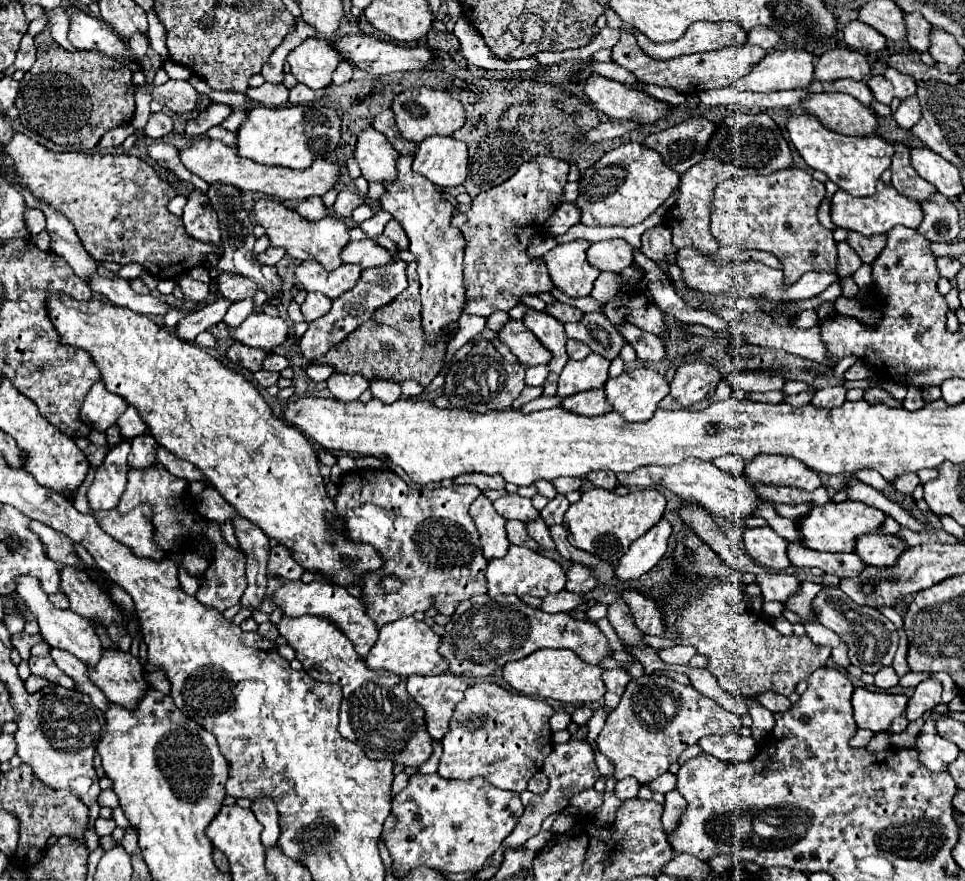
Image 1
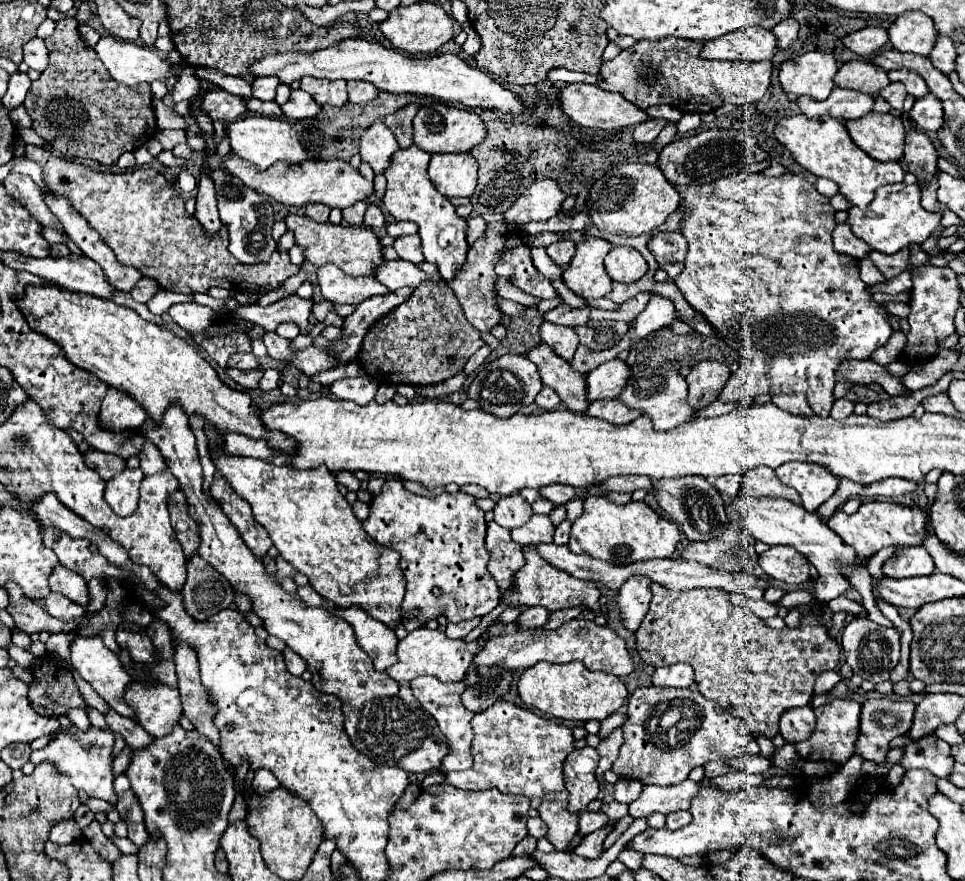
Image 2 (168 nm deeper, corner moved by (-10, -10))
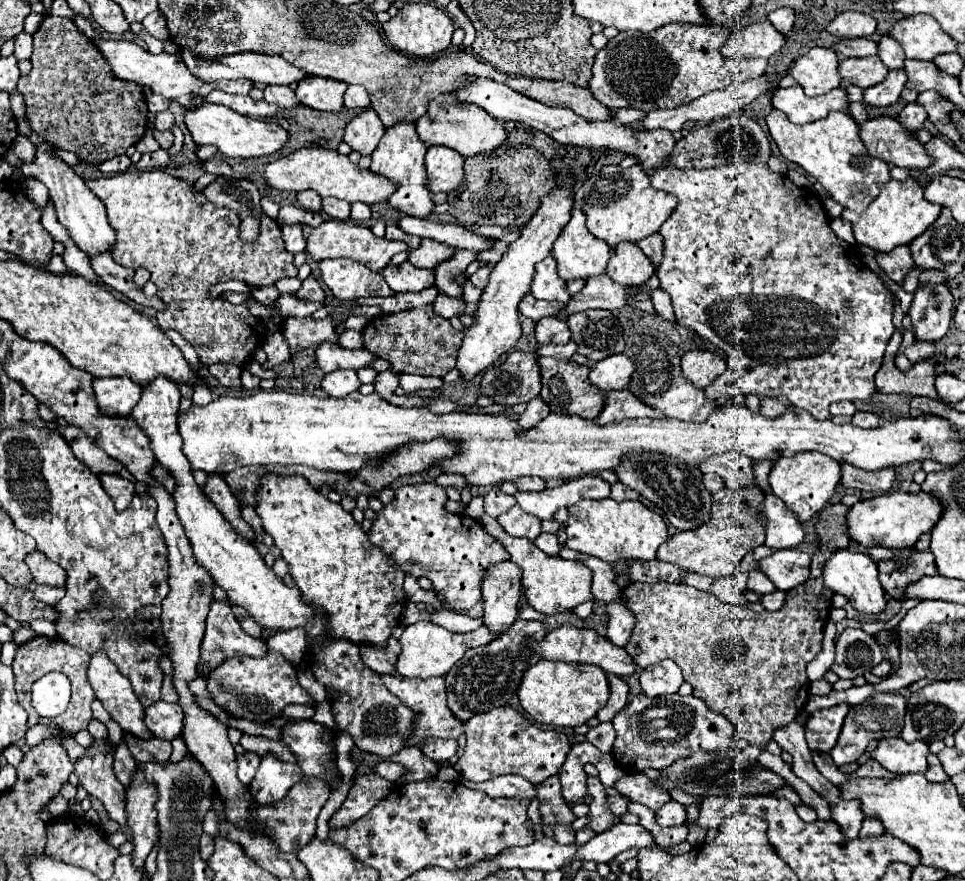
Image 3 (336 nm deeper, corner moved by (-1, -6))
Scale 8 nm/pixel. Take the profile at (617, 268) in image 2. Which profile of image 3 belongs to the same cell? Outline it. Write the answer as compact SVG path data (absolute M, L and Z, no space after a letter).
M620 242L606 266L606 274L616 284L634 288L644 284L654 272L656 266L634 242Z

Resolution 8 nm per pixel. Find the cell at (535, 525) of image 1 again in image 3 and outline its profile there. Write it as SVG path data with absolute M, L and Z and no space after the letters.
M518 504L512 506L508 512L500 514L498 522L510 536L524 536L528 540L534 540L542 532L540 530L542 520L538 516L532 516L532 514L524 512Z

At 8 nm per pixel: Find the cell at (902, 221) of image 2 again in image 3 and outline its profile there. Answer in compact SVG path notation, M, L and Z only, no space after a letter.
M906 178L886 182L878 198L862 214L856 214L854 210L844 210L842 218L852 224L854 238L862 246L870 246L876 252L890 252L896 246L910 244L914 238L918 238L928 226L934 224L934 220L940 216L940 210L942 206L930 204L924 198L924 188L914 178Z

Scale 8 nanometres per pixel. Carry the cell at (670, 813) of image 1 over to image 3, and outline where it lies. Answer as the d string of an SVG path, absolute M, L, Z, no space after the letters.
M670 800L656 812L656 822L660 826L680 826L686 822L686 808L682 804Z

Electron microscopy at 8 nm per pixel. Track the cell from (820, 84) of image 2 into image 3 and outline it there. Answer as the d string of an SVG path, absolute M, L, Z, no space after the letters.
M812 48L808 54L800 56L794 62L790 76L796 78L806 96L826 94L842 82L838 74L838 56L830 48Z

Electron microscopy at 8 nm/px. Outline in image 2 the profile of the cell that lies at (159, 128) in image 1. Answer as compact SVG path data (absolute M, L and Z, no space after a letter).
M159 130L157 140L161 142L161 146L165 150L173 150L173 146L187 140L187 134L185 134L185 130Z

